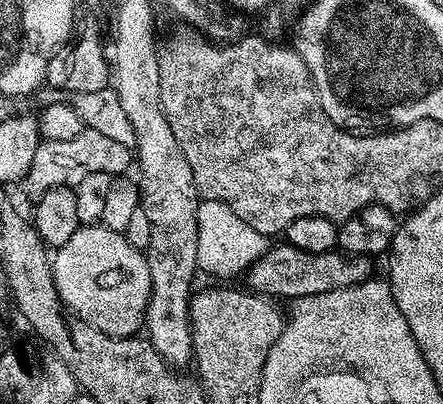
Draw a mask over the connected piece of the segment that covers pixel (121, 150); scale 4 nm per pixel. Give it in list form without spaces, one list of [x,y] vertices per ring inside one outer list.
[[[82,129],[79,136],[71,140],[44,140],[35,148],[35,160],[31,160],[31,168],[27,172],[23,189],[33,200],[41,198],[43,192],[51,192],[51,188],[72,186],[76,188],[83,176],[91,176],[91,172],[107,172],[114,176],[121,176],[131,166],[131,150],[100,132]]]

